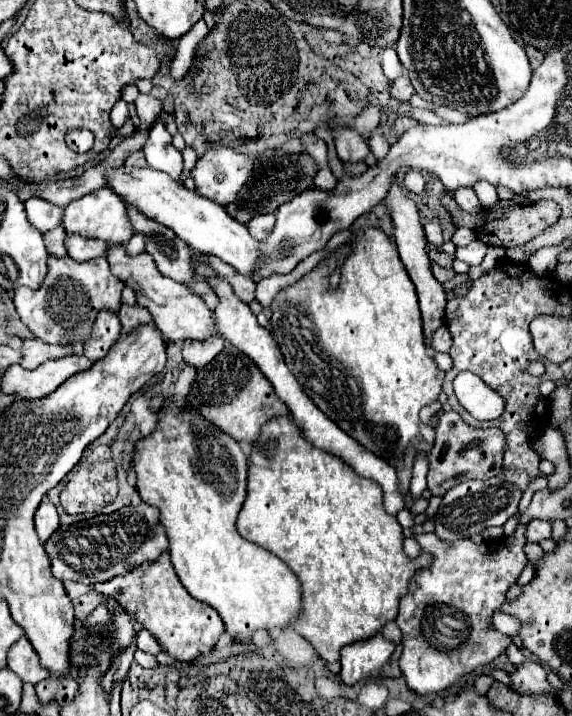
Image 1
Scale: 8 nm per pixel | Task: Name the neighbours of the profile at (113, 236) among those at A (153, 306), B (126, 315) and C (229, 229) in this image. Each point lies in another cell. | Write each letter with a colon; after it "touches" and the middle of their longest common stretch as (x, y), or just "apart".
A: touches (117, 244)
B: apart
C: touches (117, 194)

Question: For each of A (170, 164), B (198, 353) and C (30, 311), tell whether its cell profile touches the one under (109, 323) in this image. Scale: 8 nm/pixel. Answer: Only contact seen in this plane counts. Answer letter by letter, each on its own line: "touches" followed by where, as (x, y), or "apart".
A: apart
B: apart
C: touches (94, 321)

